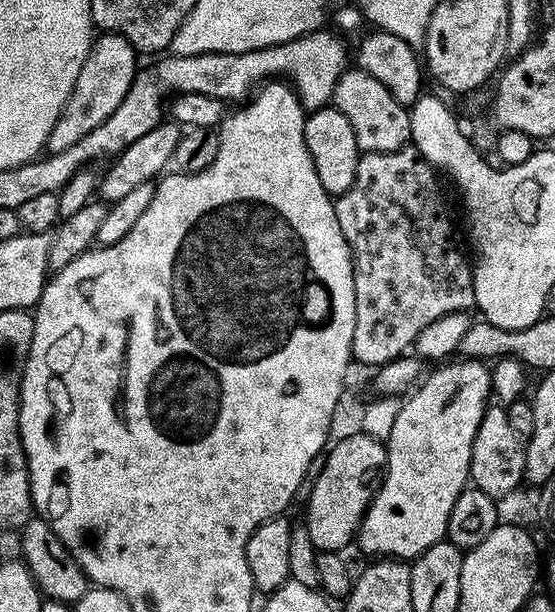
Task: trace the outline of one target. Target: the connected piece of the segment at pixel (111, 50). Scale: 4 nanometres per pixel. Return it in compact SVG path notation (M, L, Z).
M100 32L92 40L91 50L85 55L85 63L81 63L81 71L77 74L77 83L73 83L73 91L57 119L53 123L53 131L49 131L46 148L51 153L65 151L65 147L73 147L84 135L89 135L117 107L121 107L121 99L129 95L129 87L135 82L137 51L125 38L116 33Z

